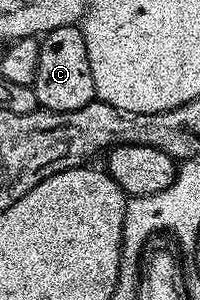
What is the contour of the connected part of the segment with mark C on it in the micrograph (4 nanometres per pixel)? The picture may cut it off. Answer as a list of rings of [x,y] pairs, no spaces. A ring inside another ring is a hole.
[[[70,24],[46,33],[39,40],[37,78],[33,85],[39,108],[49,112],[81,110],[96,99],[93,70],[89,70],[89,50],[85,50],[82,27]]]

